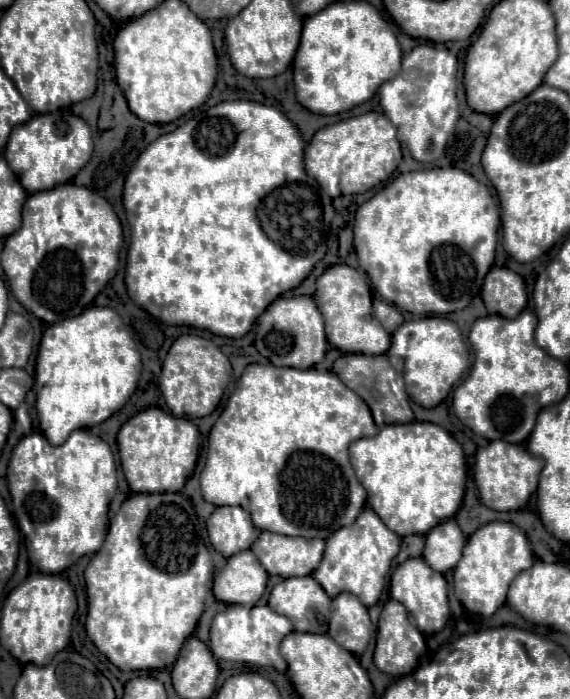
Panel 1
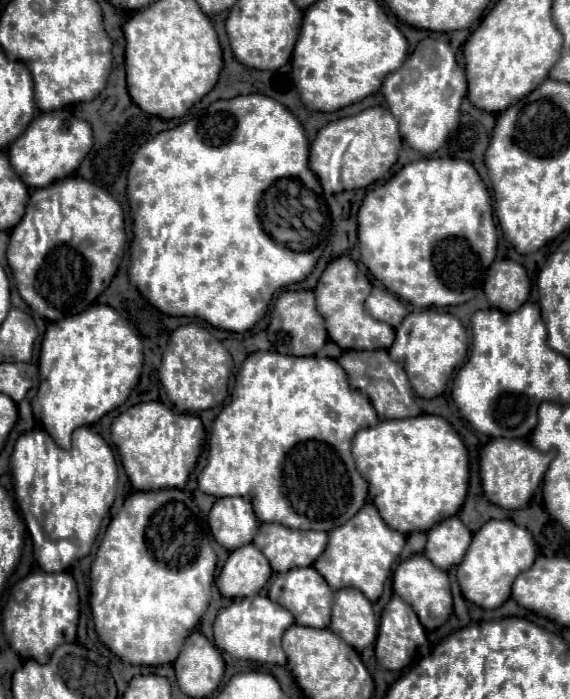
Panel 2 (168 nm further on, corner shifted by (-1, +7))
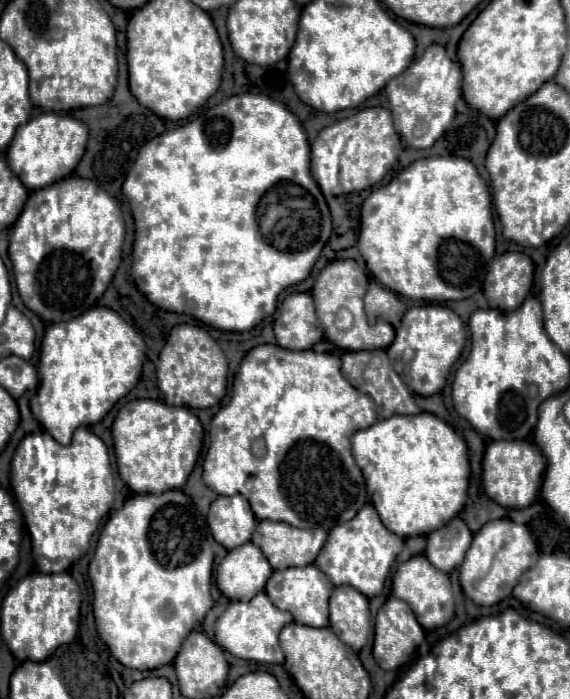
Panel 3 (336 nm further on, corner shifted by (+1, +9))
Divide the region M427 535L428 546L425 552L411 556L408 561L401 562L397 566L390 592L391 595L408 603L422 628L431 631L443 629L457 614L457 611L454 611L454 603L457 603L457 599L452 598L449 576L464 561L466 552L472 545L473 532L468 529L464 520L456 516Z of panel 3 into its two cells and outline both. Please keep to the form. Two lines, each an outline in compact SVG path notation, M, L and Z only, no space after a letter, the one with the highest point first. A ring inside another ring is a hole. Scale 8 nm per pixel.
M458 516L427 535L428 546L423 554L438 571L449 574L460 567L473 540L473 532Z
M418 554L411 556L408 561L399 563L391 582L390 592L391 595L410 605L410 609L424 630L440 630L457 614L457 611L454 611L454 603L457 603L457 599L452 598L449 576L449 573L438 571L425 554Z

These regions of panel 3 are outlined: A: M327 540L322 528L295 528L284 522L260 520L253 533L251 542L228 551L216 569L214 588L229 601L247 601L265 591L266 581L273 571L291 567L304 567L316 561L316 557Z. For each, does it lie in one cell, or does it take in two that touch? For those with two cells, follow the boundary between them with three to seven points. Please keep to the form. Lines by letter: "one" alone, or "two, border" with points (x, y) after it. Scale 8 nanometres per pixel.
A: two, border (251, 540), (262, 552), (273, 570)

